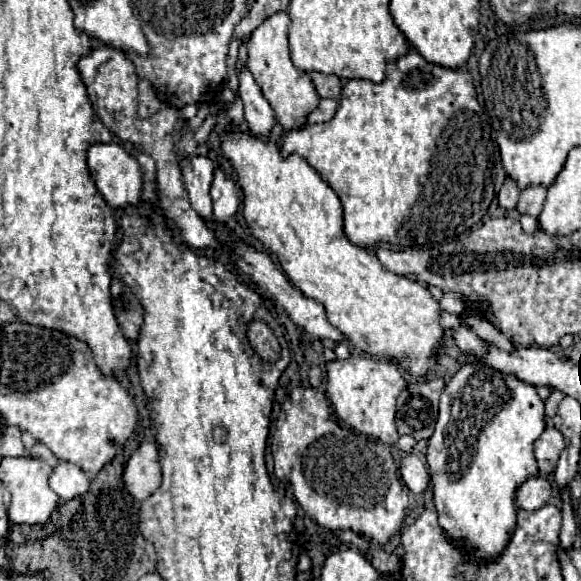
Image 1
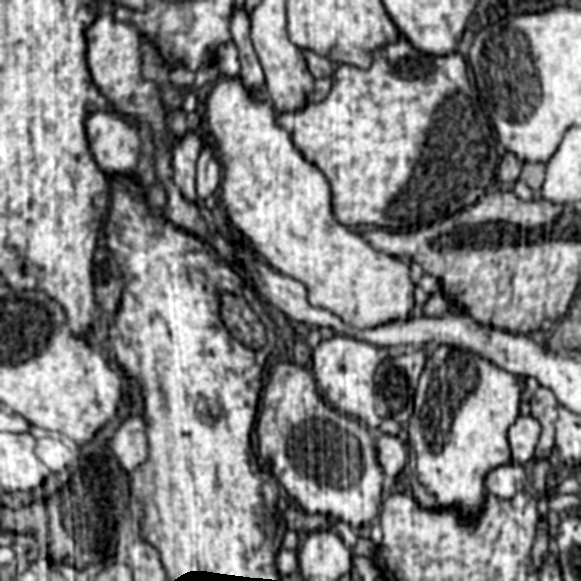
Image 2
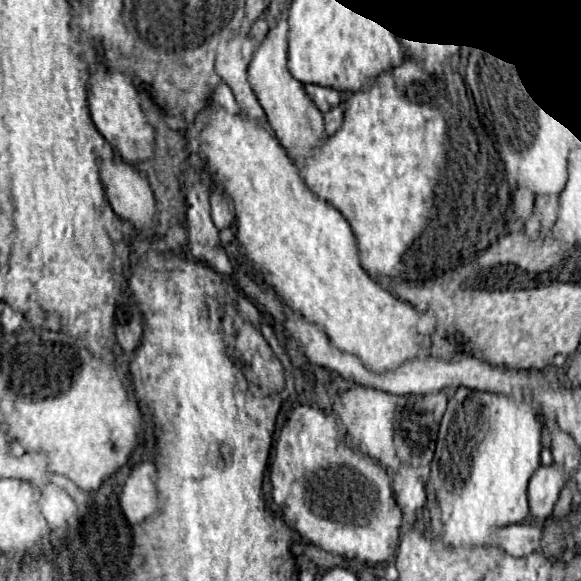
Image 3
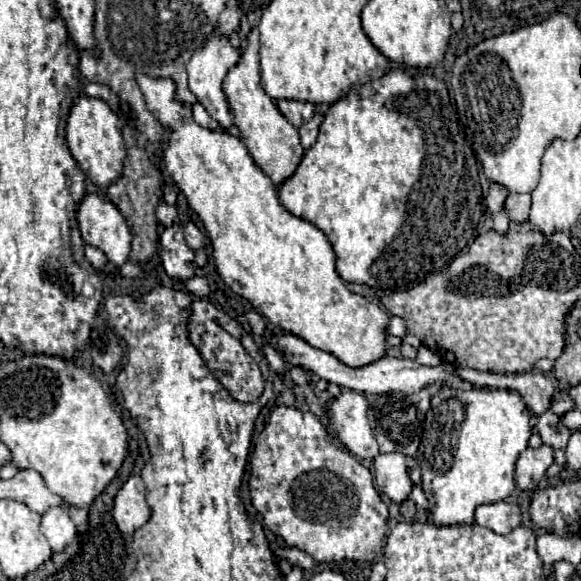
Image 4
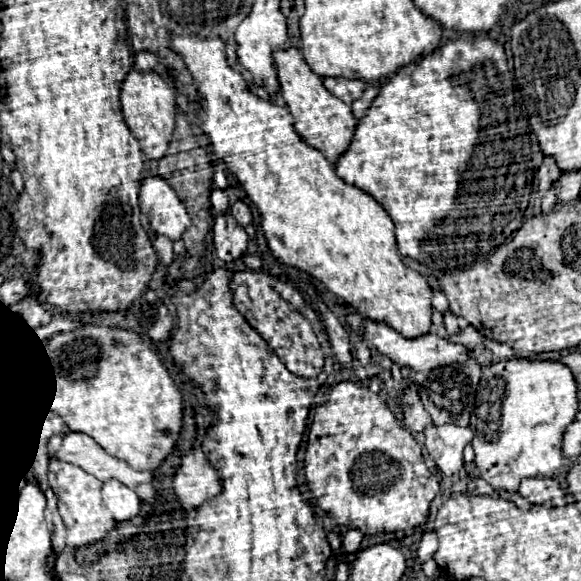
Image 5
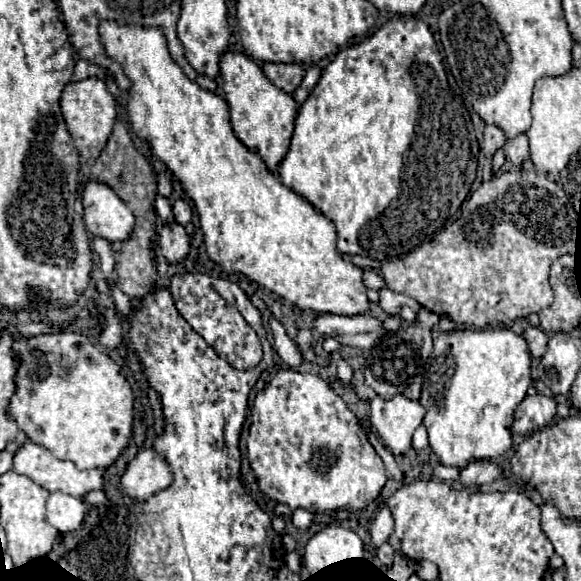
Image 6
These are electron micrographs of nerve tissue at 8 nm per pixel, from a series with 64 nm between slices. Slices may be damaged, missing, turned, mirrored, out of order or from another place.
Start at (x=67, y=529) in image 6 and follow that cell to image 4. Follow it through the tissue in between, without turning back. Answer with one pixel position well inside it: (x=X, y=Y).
(x=58, y=527)

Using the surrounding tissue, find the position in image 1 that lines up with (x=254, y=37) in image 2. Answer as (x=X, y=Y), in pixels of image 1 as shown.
(x=254, y=69)

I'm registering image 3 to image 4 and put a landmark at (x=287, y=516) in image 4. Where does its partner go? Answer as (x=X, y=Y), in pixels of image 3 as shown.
(x=305, y=512)

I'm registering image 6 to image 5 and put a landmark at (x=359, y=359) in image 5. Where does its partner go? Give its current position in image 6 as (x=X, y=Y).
(x=296, y=345)

